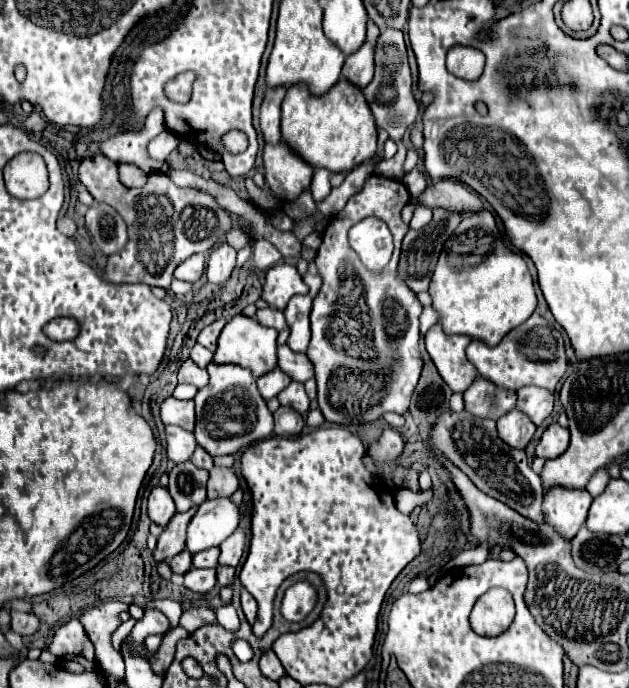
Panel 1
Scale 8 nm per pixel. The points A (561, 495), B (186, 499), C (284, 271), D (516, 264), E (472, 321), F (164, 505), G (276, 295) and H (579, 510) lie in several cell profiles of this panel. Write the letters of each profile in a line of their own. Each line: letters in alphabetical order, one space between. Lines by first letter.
A H
B
C G
D E
F

